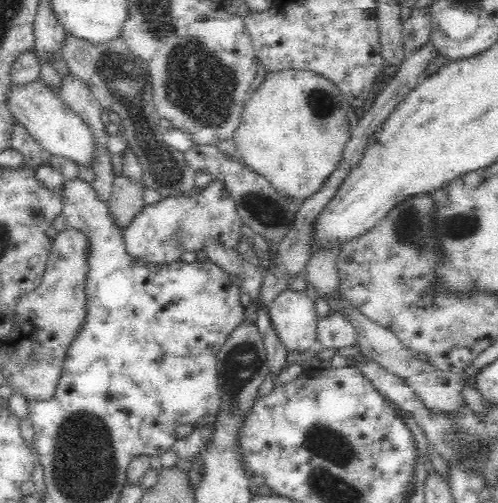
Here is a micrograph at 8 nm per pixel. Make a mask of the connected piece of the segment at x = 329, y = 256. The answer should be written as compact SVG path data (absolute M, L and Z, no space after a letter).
M327 248L326 251L313 252L307 263L305 278L321 296L339 294L340 282L336 265L339 251L340 248Z

